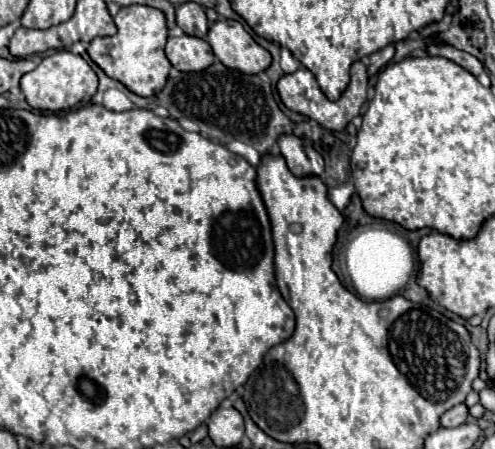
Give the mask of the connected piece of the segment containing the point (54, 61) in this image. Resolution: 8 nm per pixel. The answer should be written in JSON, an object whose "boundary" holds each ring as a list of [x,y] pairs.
{"boundary":[[[59,50],[51,56],[47,56],[33,72],[27,72],[21,78],[21,90],[31,108],[59,112],[59,110],[73,108],[85,96],[93,96],[97,92],[97,74],[81,56],[77,56],[69,50]]]}

